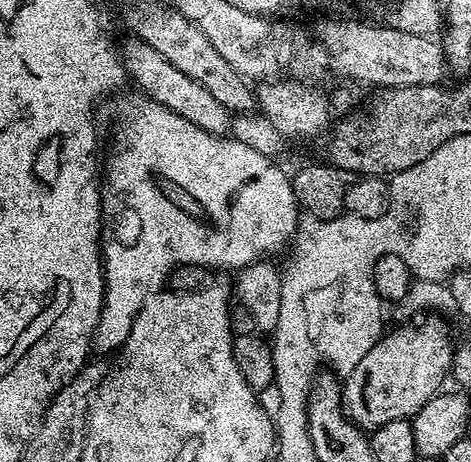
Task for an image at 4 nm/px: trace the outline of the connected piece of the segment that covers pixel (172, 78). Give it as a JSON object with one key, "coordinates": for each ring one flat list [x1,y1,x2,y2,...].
{"coordinates":[[128,37,124,47,122,43,122,62,124,70,141,87,143,94,152,99,155,103,166,105,178,117,186,117,186,121,194,121,198,129,206,129,206,133,214,133,221,137,227,136,232,129,232,115,222,105,218,105,218,100,212,96,203,85,198,85,194,77,186,77,182,69,177,69,158,53,146,41,135,37]]}

